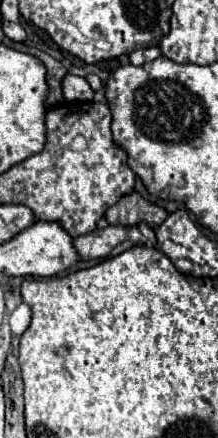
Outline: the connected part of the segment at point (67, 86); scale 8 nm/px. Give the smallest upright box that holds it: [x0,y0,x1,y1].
[63,74,95,102]

